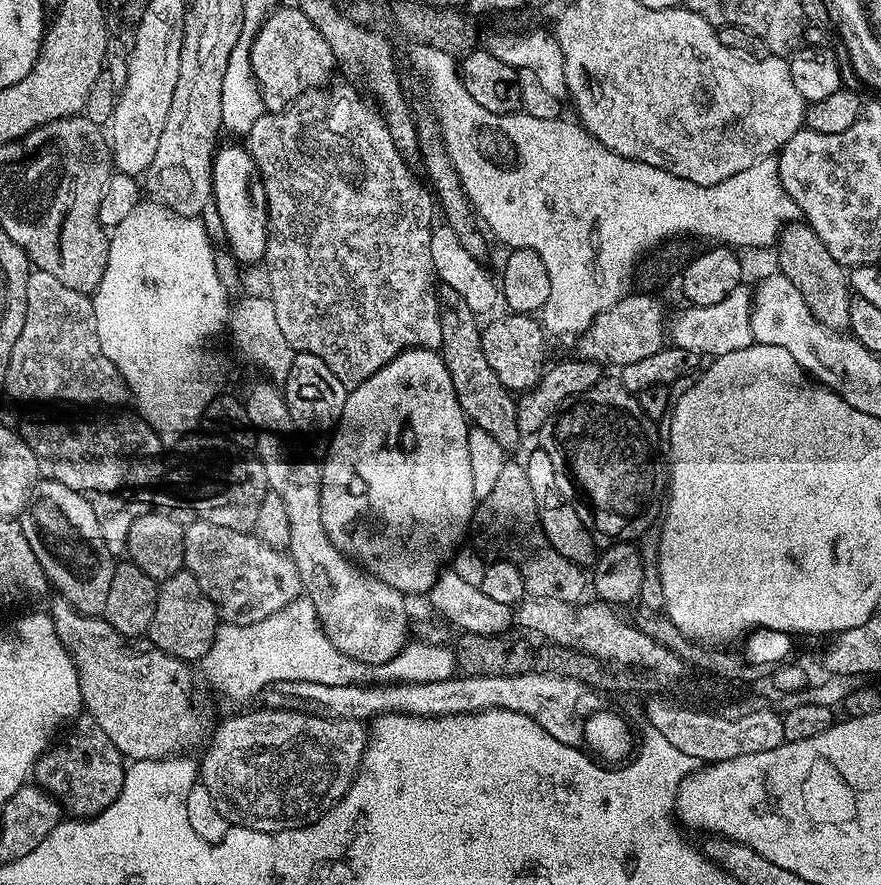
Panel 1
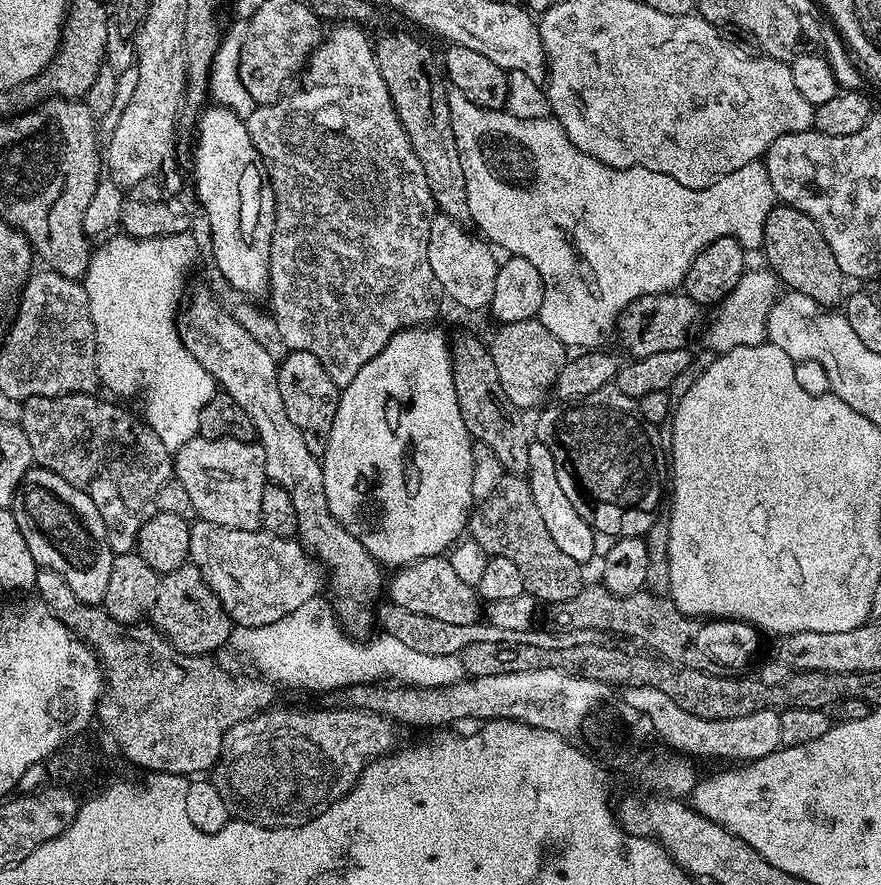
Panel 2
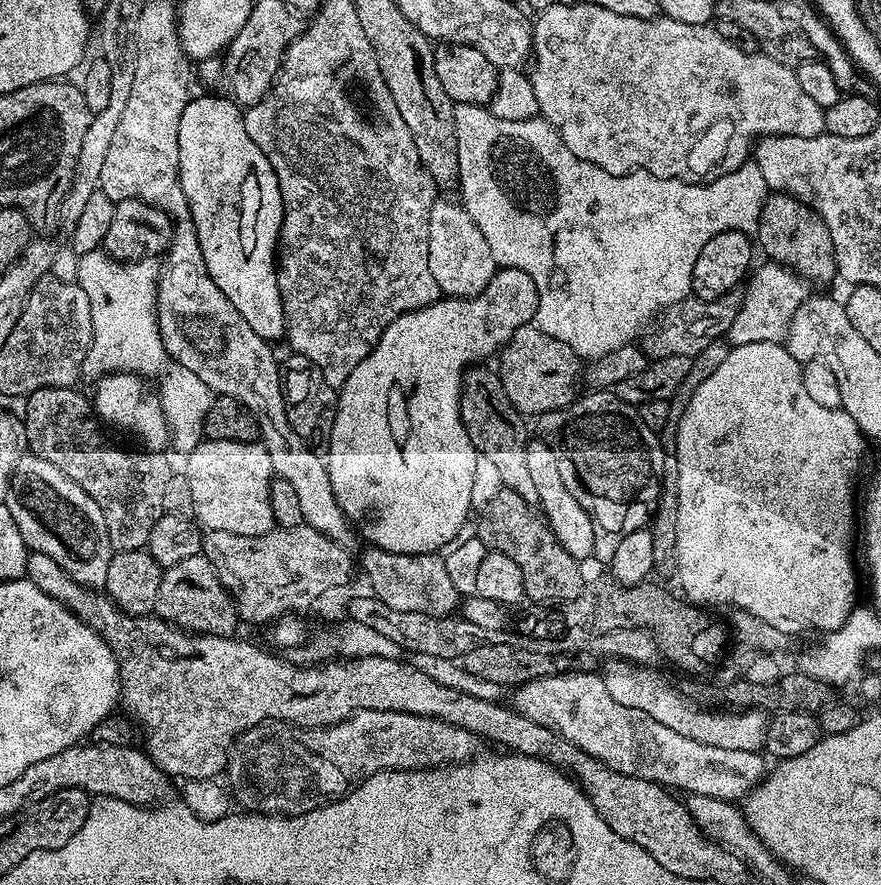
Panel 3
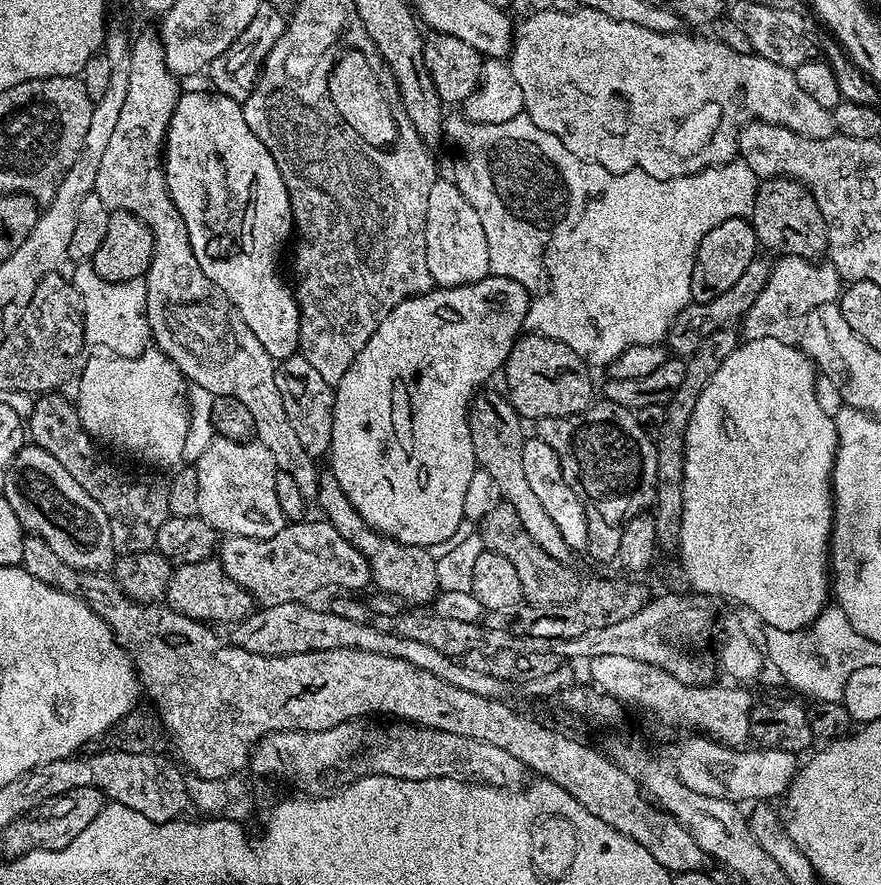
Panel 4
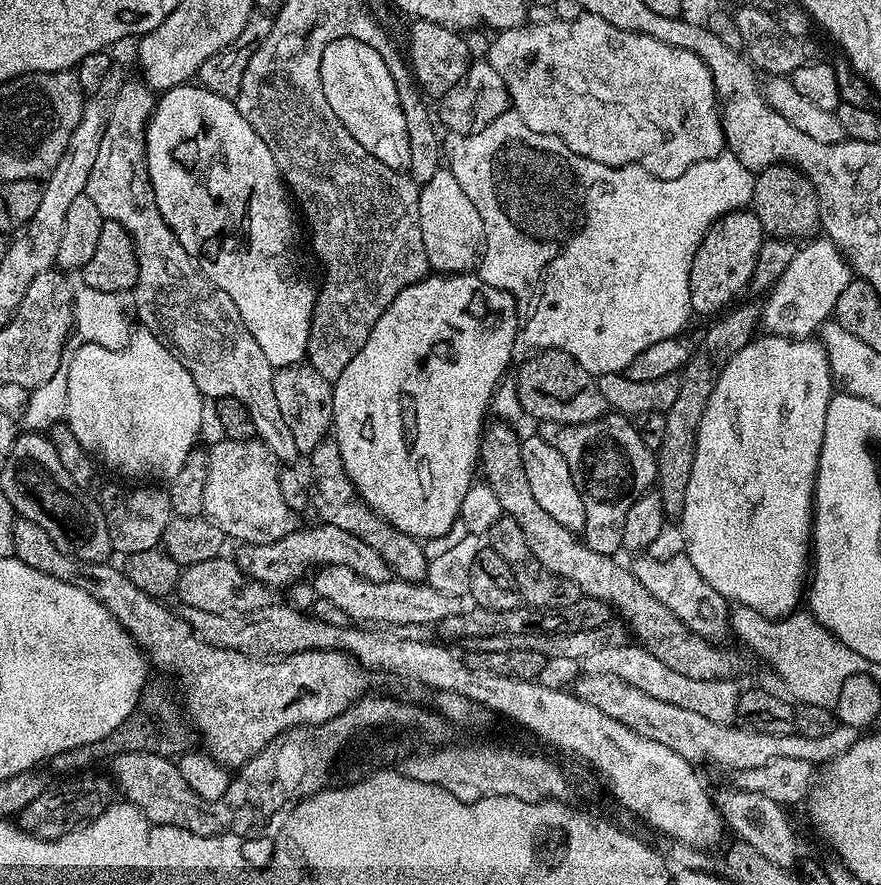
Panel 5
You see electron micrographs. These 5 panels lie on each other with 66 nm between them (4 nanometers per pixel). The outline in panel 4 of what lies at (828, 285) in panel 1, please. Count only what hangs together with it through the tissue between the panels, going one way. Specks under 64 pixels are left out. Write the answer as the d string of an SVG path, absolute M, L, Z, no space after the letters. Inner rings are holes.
M773 176L771 180L760 180L760 189L754 198L754 210L751 217L752 228L756 231L756 242L761 249L769 253L776 252L777 257L801 256L807 260L819 261L828 250L828 227L826 218L822 218L822 210L818 210L818 202L802 186L799 180L792 180L789 176Z

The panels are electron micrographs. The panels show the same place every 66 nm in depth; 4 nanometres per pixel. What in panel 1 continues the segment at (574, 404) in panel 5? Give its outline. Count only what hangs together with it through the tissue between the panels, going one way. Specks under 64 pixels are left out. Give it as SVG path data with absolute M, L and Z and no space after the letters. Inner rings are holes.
M504 314L501 320L492 320L483 325L480 341L490 370L498 374L498 382L513 394L523 394L535 388L546 371L544 364L544 340L546 333L539 319L528 314Z

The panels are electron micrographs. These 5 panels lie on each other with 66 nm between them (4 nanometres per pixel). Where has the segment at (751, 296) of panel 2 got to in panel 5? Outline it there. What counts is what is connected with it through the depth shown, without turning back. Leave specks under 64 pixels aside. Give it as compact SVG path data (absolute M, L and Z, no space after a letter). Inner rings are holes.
M830 238L809 239L803 246L797 247L790 266L786 266L782 278L778 278L772 291L767 293L760 310L760 324L764 328L763 331L769 336L785 336L791 340L803 340L811 337L820 325L835 313L838 297L842 294L842 290L846 290L846 286L853 278L851 263L833 240Z

